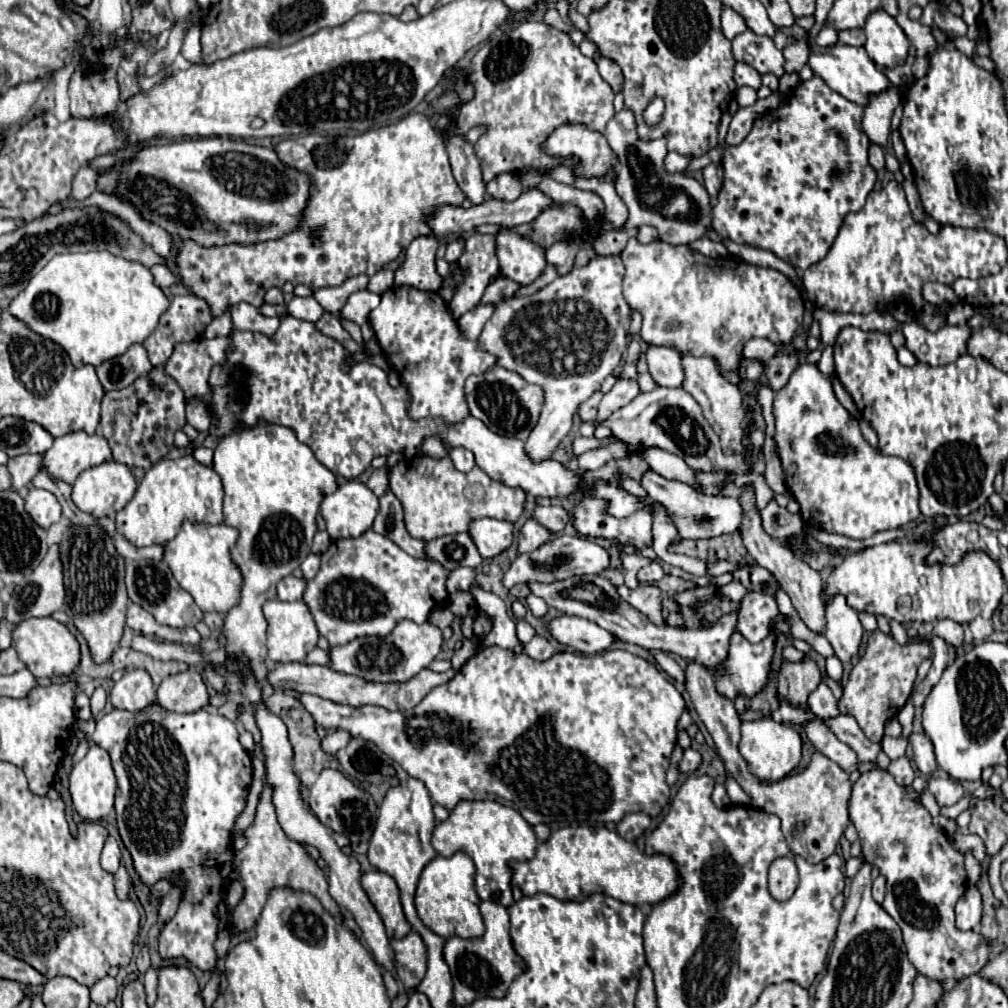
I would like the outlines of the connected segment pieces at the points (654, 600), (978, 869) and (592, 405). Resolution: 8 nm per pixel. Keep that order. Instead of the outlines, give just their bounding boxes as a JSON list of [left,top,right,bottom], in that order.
[[618,584,664,624],[965,852,982,886],[578,392,602,422]]

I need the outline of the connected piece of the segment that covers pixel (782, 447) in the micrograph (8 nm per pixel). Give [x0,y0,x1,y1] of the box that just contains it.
[772,362,918,540]

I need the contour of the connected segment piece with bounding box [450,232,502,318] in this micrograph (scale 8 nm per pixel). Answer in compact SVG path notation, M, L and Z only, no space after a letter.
M472 232L466 238L464 250L456 264L464 270L464 278L456 288L450 310L454 318L460 318L464 312L480 304L486 286L502 274L496 256L496 236Z

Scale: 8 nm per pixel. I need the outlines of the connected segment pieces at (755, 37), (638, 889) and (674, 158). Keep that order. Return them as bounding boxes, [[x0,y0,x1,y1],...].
[[732,28,786,78],[508,826,680,906],[664,152,692,172]]

